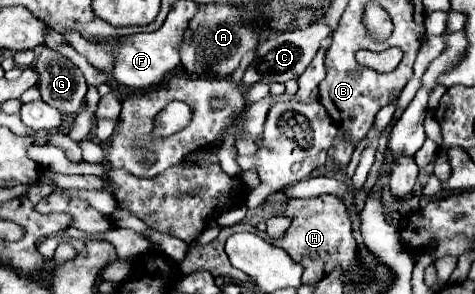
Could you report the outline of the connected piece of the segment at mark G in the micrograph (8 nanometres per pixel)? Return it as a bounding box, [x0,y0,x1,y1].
[35,48,87,114]

